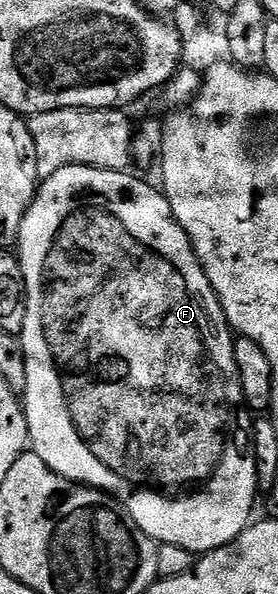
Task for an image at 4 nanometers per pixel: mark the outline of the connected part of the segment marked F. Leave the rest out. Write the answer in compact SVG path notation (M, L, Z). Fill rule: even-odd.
M84 165L65 167L40 184L21 223L17 256L27 288L27 310L21 334L27 382L21 400L23 412L27 415L27 436L30 448L53 472L80 485L111 494L134 519L137 527L159 545L176 545L185 547L190 553L206 555L238 542L252 524L255 492L261 489L252 433L253 417L243 404L232 327L227 322L219 296L213 291L203 265L197 259L189 235L177 223L162 192L131 175L127 171L118 173Z

